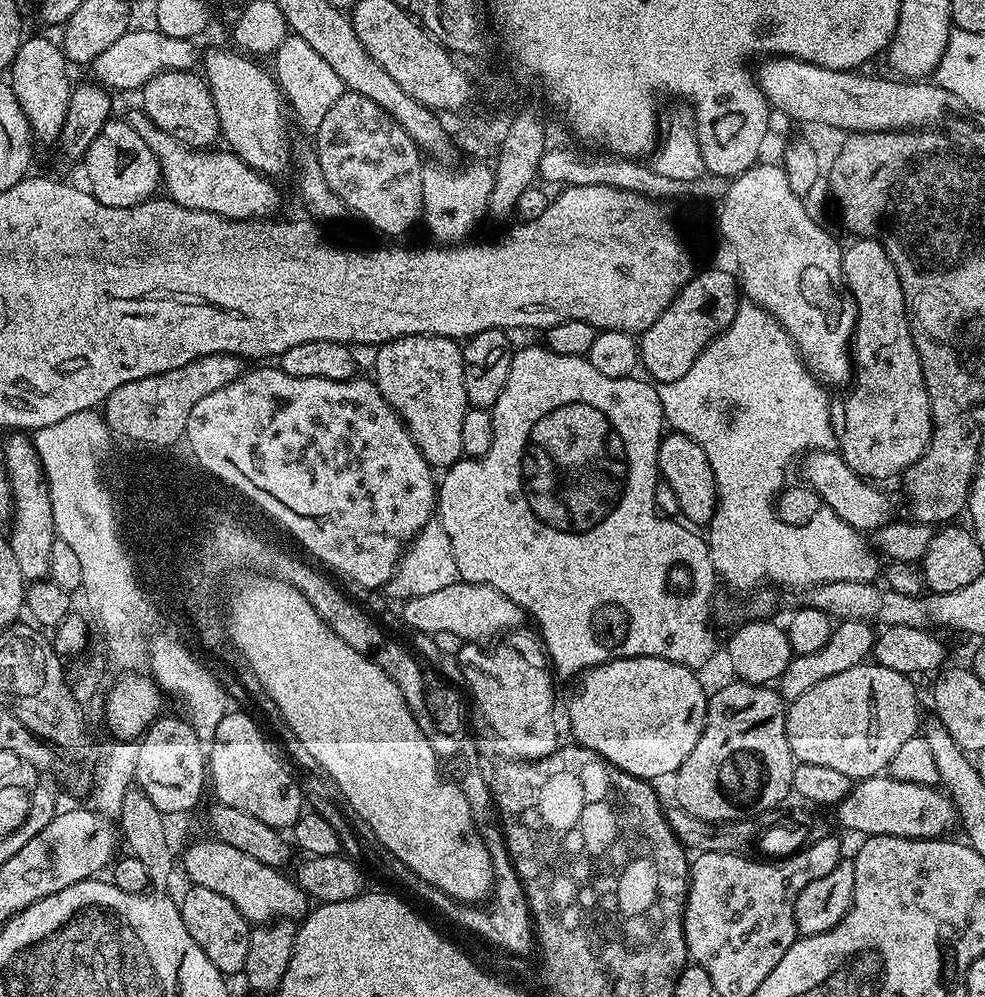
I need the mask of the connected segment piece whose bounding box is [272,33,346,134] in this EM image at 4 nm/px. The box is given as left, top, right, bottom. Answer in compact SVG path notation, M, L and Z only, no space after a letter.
M292 33L285 36L276 48L272 62L274 62L274 68L272 67L274 78L280 85L293 115L296 114L304 131L314 134L320 128L328 110L346 91L344 83L302 38Z

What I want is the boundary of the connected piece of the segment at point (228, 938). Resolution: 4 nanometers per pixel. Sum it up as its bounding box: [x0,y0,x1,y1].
[178,884,253,978]

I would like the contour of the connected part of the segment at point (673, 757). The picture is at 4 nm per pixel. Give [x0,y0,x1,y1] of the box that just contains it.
[568,656,709,782]

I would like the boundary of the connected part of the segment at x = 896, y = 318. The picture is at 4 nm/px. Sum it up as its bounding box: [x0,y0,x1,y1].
[830,238,932,482]

